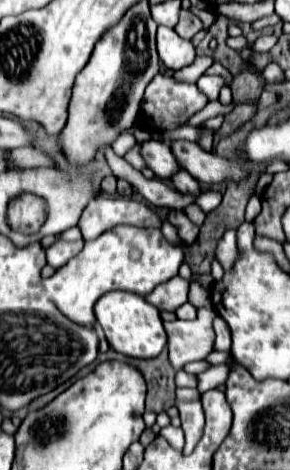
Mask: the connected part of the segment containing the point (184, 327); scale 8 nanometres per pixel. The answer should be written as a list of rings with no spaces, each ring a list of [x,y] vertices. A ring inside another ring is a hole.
[[[212,307],[198,309],[198,317],[194,321],[172,321],[164,323],[168,333],[168,353],[170,363],[176,371],[180,371],[190,361],[200,361],[212,351],[214,331],[212,319],[216,311]]]

